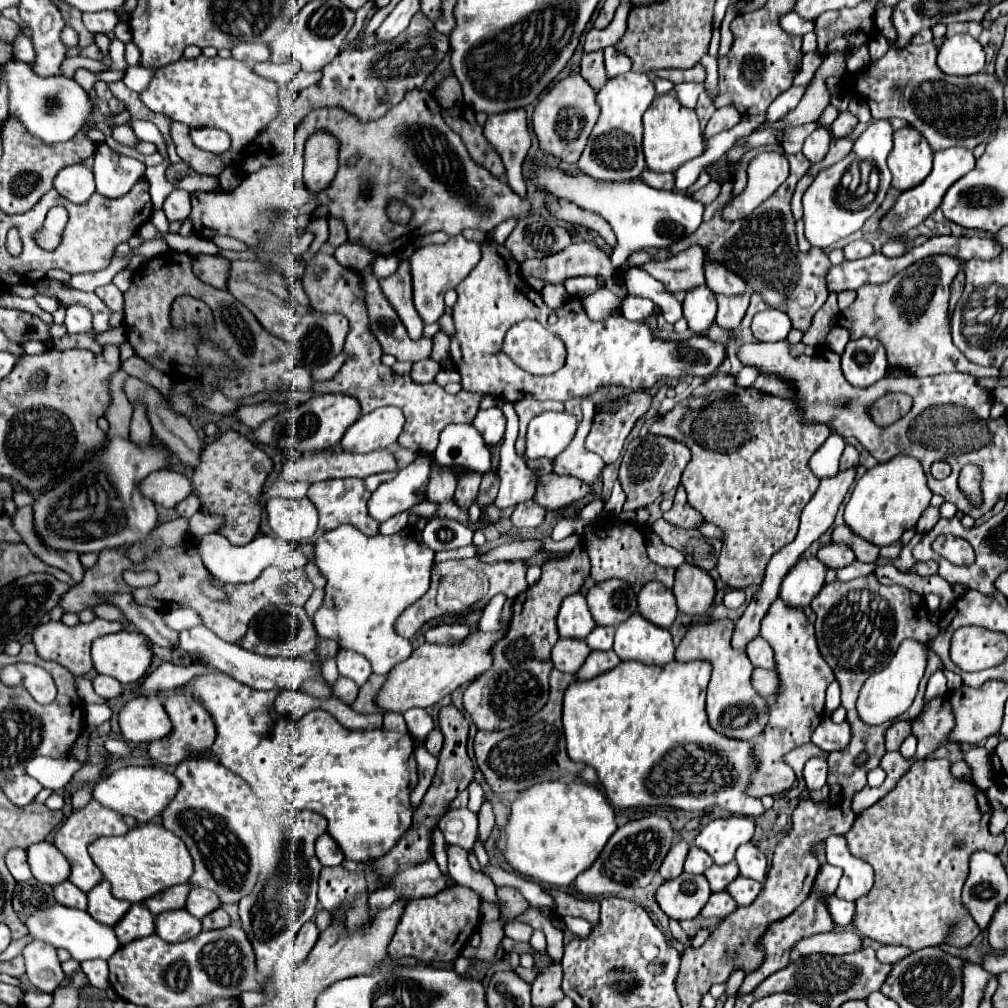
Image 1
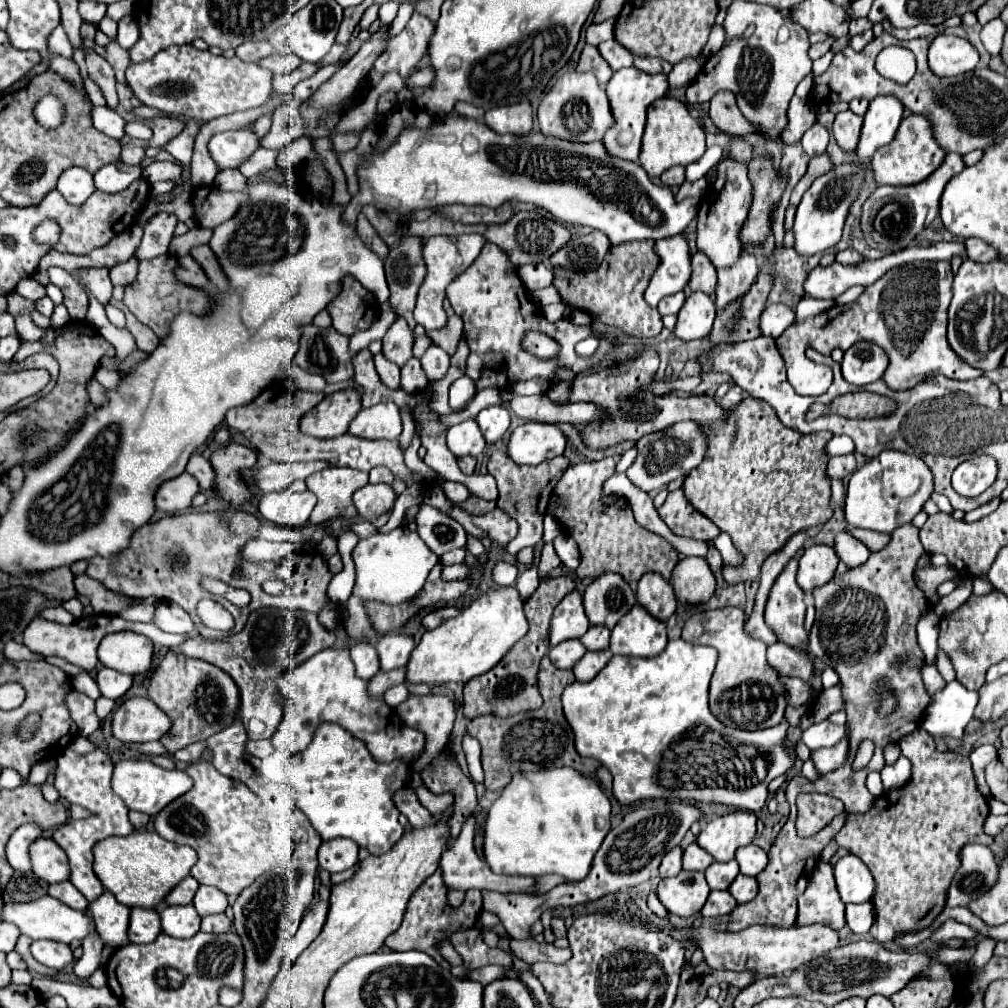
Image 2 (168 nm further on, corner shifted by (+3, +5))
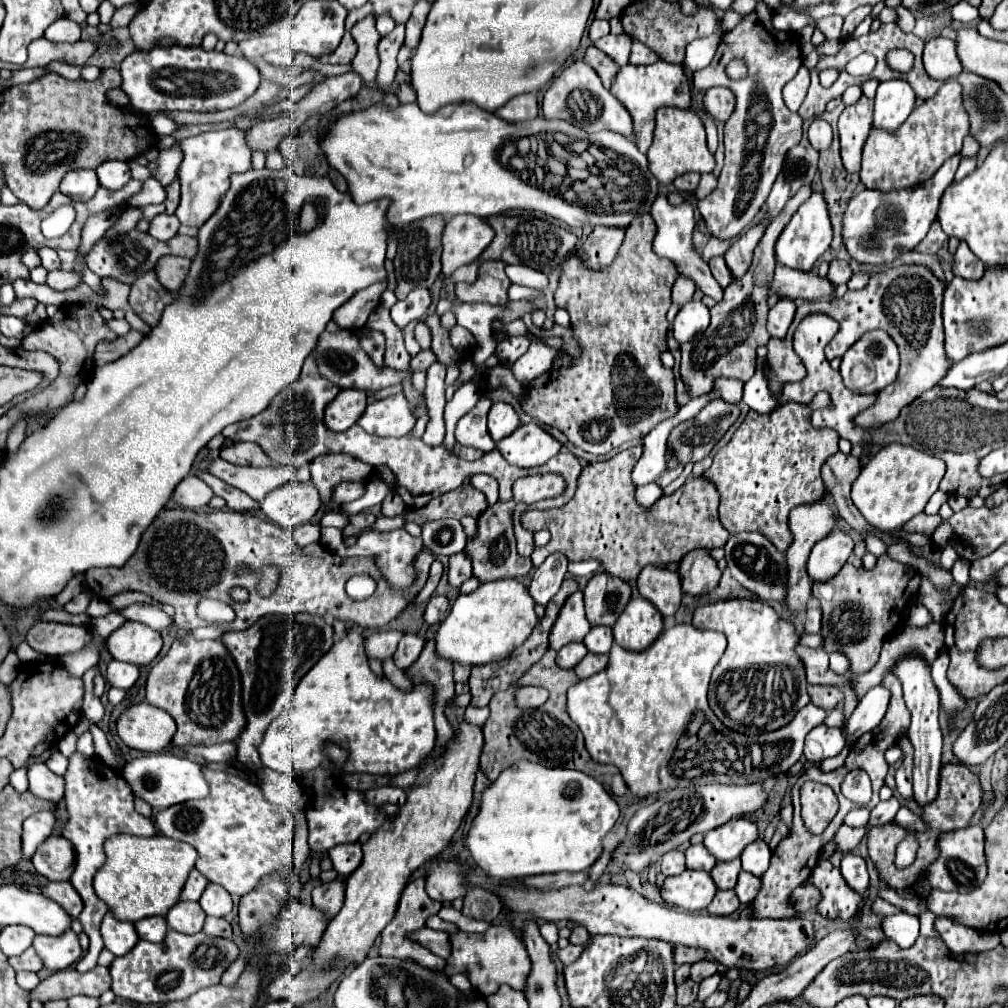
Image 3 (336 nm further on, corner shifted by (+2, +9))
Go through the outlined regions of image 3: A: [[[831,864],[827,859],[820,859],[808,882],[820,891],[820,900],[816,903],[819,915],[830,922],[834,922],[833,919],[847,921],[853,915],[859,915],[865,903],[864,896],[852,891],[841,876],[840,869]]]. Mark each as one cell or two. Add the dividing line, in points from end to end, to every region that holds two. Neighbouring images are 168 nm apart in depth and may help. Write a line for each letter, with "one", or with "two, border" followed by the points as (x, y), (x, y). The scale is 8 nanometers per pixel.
A: one

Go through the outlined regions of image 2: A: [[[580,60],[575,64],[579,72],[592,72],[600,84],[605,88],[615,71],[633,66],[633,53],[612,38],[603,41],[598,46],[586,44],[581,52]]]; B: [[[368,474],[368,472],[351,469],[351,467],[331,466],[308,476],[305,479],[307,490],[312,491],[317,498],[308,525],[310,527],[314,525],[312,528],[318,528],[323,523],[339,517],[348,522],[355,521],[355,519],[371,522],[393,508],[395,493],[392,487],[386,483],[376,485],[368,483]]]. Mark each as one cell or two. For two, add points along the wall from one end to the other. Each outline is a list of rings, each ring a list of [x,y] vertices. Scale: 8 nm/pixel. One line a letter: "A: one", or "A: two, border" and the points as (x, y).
A: two, border (597, 46), (599, 54), (614, 71)
B: two, border (368, 484), (361, 486), (351, 496), (351, 501), (358, 518)

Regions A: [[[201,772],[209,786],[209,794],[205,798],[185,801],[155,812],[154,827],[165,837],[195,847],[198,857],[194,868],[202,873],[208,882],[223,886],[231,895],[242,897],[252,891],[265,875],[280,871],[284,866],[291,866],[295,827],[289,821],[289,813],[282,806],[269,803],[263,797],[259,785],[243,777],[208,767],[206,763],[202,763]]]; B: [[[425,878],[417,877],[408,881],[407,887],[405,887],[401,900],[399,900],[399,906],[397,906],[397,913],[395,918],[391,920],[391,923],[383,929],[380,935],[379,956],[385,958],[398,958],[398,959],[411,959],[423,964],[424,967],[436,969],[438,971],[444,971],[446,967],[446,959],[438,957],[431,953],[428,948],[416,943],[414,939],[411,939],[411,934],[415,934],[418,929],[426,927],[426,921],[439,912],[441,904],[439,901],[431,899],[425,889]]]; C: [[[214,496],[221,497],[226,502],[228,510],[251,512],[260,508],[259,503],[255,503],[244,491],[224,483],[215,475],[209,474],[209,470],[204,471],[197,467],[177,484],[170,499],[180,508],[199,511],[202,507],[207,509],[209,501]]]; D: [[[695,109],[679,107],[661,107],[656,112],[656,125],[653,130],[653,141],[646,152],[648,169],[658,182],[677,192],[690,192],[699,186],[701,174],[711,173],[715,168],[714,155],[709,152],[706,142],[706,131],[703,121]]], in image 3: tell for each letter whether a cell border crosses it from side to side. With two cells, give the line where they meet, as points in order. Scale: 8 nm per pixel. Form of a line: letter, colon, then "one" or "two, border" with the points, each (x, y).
A: one
B: one
C: two, border (193, 473), (211, 489), (214, 495)
D: two, border (700, 174), (696, 171), (687, 171), (679, 174), (671, 182), (670, 186)

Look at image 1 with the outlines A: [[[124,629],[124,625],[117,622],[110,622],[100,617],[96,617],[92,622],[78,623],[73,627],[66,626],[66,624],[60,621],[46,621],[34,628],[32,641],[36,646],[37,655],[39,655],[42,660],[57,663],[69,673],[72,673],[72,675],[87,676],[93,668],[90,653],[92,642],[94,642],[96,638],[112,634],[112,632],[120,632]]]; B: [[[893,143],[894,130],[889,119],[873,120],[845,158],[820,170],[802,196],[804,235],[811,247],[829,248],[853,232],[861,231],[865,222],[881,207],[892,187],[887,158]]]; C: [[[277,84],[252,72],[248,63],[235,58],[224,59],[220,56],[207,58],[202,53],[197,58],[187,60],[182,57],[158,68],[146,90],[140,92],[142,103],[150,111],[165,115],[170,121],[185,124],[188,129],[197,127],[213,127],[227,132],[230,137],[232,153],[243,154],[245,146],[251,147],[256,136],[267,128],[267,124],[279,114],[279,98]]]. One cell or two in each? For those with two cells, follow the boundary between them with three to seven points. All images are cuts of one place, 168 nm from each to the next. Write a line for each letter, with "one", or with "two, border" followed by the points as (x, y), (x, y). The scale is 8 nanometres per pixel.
A: one
B: one
C: one

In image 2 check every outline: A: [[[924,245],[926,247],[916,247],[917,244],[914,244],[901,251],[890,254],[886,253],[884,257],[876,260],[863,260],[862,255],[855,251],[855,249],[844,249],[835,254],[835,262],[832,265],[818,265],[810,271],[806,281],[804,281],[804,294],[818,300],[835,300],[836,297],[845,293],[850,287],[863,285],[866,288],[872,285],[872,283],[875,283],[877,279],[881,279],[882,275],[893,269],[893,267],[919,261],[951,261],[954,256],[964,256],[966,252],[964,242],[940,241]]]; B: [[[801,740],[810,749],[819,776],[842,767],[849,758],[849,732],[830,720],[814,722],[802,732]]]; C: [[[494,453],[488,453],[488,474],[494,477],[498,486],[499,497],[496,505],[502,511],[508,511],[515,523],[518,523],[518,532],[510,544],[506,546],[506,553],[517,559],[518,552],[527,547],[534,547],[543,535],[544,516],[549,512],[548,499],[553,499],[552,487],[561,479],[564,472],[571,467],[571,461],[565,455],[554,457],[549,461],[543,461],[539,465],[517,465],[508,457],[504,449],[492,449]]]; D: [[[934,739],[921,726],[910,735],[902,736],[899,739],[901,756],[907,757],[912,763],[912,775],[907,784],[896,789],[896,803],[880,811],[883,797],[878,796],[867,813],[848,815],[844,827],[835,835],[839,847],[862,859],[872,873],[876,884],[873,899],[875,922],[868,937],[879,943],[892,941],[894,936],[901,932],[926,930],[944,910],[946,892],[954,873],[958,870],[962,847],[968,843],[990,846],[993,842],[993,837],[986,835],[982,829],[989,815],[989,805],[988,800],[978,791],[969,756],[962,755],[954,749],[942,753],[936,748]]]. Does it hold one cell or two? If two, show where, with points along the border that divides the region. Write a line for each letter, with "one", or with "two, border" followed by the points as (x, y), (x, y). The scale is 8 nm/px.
A: two, border (835, 262), (840, 262), (844, 265), (863, 262)
B: two, border (846, 731), (841, 739), (832, 746), (819, 748), (811, 752)
C: one
D: one

